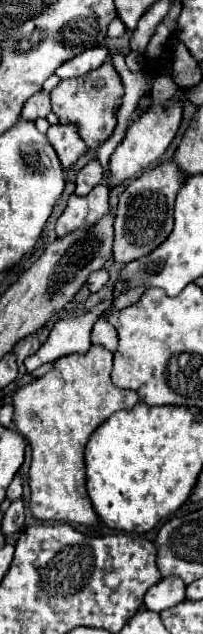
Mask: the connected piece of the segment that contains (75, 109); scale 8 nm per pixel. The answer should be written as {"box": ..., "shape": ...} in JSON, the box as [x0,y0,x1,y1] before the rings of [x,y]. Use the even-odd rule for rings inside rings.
{"box":[51,61,123,149],"shape":[[[105,61],[99,69],[93,69],[87,75],[75,79],[63,79],[51,91],[53,113],[61,119],[61,123],[77,123],[79,133],[89,145],[89,149],[99,147],[99,143],[111,137],[117,125],[117,111],[121,107],[121,101],[123,101],[123,83],[111,61]]]}

